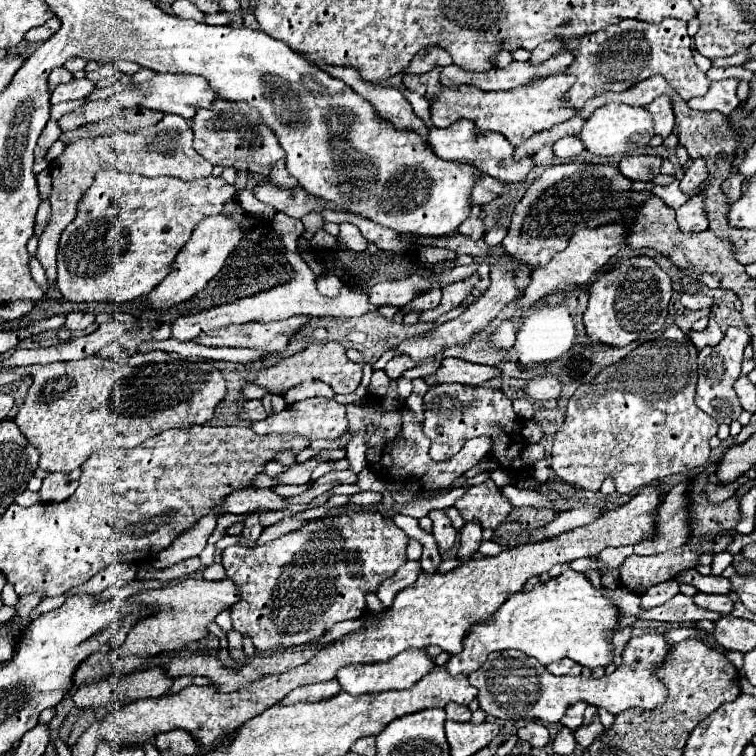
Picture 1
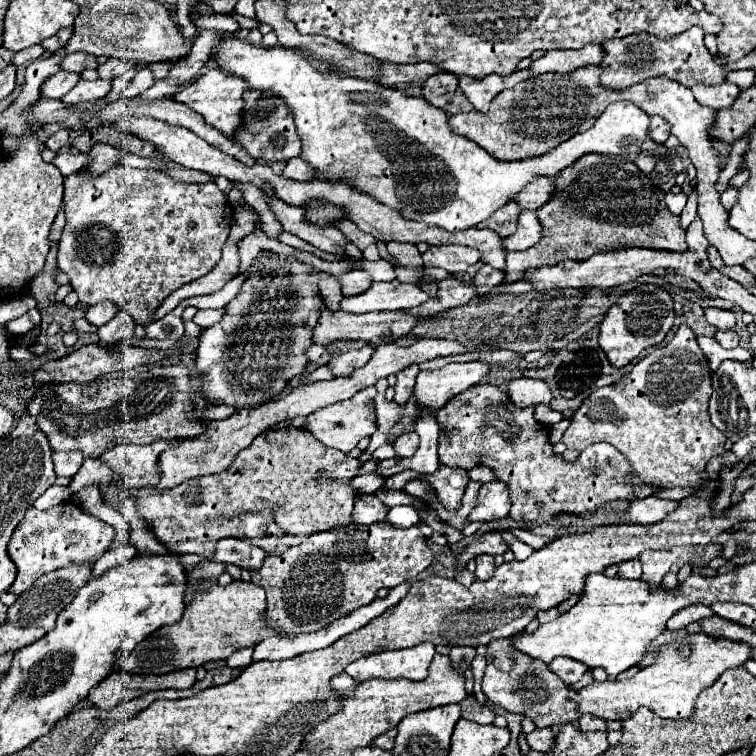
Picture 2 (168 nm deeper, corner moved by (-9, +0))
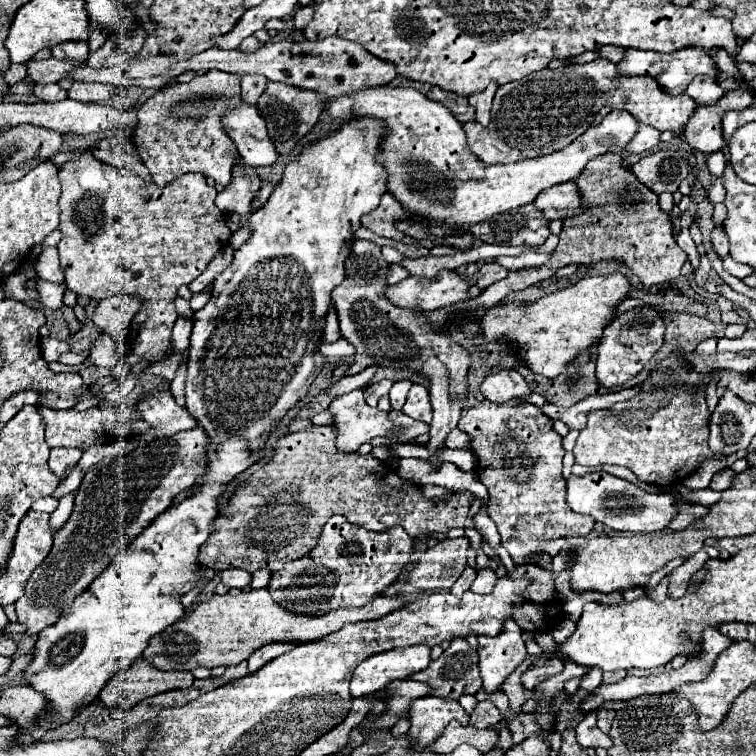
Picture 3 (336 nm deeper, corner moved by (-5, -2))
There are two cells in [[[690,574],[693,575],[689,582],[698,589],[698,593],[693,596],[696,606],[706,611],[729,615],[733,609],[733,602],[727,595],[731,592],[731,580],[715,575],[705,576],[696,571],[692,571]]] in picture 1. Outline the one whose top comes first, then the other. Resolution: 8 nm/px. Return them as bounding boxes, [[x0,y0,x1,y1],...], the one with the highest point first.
[[689,571,732,594],[693,592,733,615]]

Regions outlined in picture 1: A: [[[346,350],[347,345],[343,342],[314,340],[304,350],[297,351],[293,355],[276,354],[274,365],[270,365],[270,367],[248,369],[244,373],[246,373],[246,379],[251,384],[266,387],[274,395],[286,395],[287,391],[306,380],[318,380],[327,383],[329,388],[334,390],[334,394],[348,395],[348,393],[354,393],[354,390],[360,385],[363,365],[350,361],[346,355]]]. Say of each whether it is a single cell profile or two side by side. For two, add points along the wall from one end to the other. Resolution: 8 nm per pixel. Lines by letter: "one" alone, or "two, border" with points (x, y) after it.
A: one

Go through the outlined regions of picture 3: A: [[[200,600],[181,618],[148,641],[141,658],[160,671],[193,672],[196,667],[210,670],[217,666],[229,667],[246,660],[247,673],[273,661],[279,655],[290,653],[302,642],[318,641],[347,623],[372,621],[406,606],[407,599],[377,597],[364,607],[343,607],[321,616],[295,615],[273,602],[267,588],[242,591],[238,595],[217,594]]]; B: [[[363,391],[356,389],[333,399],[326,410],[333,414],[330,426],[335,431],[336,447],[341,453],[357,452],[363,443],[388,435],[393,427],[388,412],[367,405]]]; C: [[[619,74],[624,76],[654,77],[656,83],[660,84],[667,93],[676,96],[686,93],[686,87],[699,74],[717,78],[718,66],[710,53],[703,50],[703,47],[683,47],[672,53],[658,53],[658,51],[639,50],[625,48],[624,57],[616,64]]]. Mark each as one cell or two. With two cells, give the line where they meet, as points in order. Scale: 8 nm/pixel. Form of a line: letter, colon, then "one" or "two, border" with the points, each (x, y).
A: two, border (301, 642), (267, 642), (259, 646), (245, 659)
B: one
C: one

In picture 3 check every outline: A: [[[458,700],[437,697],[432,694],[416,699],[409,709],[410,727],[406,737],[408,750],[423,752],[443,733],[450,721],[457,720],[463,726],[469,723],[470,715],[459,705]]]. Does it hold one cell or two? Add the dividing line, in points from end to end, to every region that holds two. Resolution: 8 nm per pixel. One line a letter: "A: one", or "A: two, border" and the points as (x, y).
A: one

